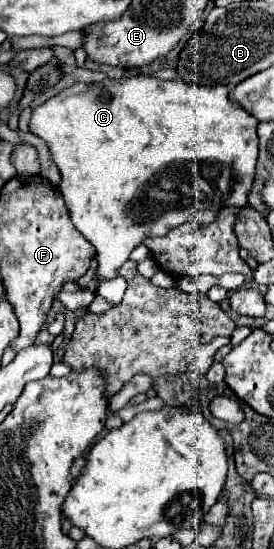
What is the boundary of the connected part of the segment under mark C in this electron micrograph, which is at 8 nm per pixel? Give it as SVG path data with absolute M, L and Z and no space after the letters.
M132 76L132 78L120 78L120 80L112 80L106 78L104 82L96 82L96 84L74 84L72 88L62 90L60 94L56 94L54 98L50 98L48 102L44 102L42 106L38 106L32 112L32 120L30 120L30 128L36 136L44 138L50 146L52 152L52 160L56 162L60 174L62 174L62 194L70 212L70 218L74 222L74 226L84 234L84 238L96 248L96 260L98 260L98 268L96 268L96 282L102 284L106 280L114 280L118 276L118 268L130 258L130 252L148 236L164 236L168 234L168 230L188 222L198 210L220 210L226 206L244 206L246 196L254 184L254 176L256 176L256 158L258 158L258 134L256 134L256 126L258 120L254 120L254 116L250 116L250 112L246 112L246 108L234 104L234 100L230 100L230 92L227 86L223 84L198 85L186 84L184 80L158 80L154 76Z

